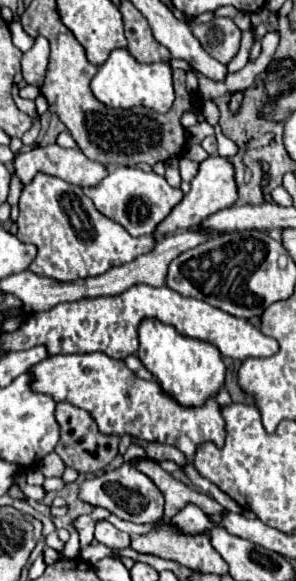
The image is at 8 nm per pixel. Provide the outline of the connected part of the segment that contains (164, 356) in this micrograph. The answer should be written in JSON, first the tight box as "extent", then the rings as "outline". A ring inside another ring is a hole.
{"extent":[138,318,226,406],"outline":[[[144,318],[138,326],[138,340],[140,340],[140,348],[138,348],[138,358],[142,360],[142,364],[154,374],[154,378],[160,382],[162,390],[166,394],[170,394],[178,404],[182,406],[200,406],[204,404],[208,398],[212,398],[222,386],[224,386],[224,372],[226,366],[222,362],[222,354],[220,350],[204,340],[198,338],[188,338],[182,336],[174,326],[170,324],[162,324],[156,318]]]}

